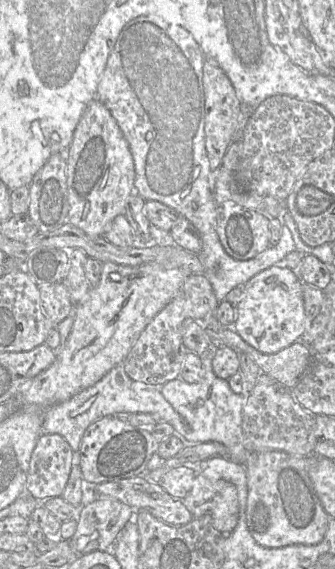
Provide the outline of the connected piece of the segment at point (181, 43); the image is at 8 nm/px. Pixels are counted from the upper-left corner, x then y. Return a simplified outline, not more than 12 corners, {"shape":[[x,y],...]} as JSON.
{"shape":[[159,16],[119,34],[96,98],[135,192],[188,219],[218,302],[296,250],[237,260],[217,234],[204,57]]}

